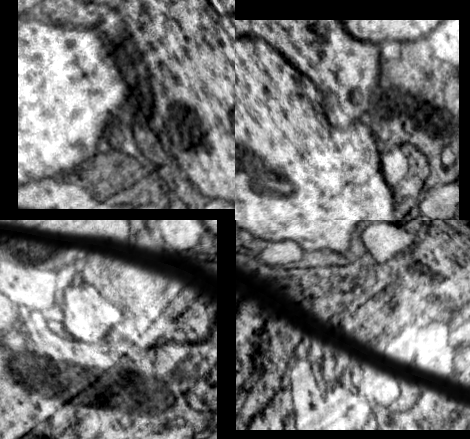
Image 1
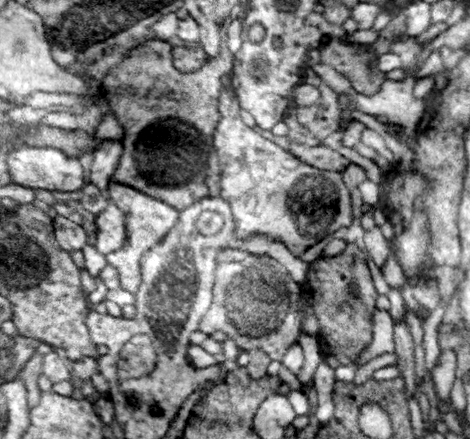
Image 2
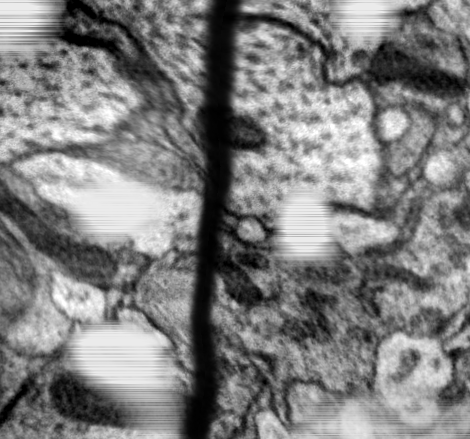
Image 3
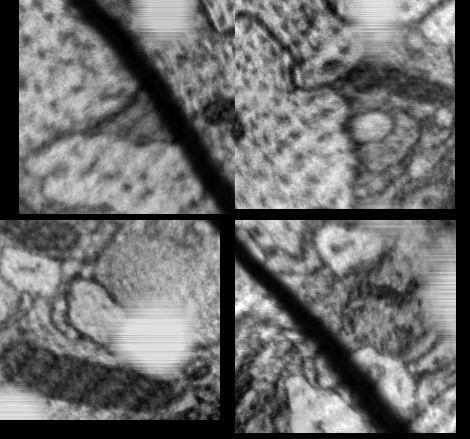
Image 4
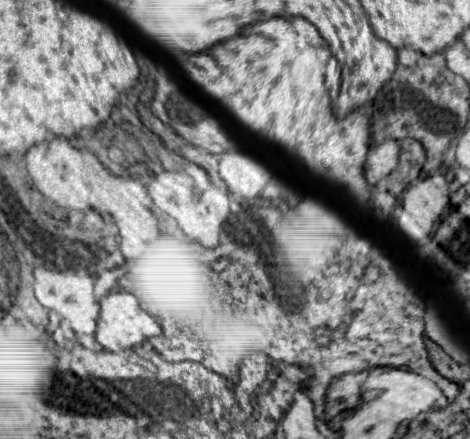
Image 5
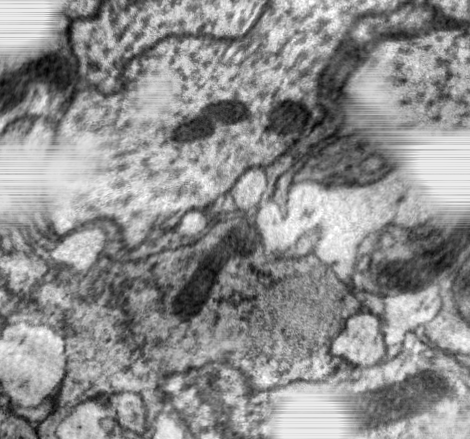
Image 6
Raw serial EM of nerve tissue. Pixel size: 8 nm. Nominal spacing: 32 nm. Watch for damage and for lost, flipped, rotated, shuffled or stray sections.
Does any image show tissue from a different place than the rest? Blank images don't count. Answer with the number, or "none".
2

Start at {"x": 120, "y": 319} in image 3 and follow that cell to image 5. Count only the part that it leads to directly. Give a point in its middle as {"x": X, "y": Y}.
{"x": 122, "y": 327}

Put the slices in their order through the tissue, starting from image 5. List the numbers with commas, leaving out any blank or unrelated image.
5, 6, 1, 3, 4

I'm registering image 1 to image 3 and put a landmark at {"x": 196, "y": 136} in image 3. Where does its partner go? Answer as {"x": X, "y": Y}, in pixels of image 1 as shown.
{"x": 163, "y": 138}

